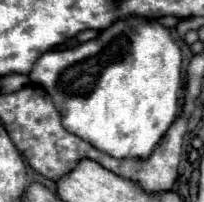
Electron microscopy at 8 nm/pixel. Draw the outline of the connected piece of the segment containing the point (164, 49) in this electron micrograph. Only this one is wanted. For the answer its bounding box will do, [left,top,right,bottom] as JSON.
[28,16,182,158]

